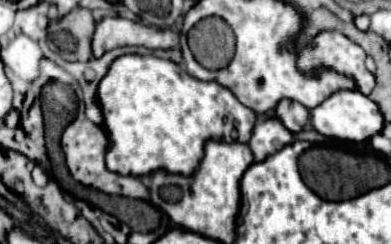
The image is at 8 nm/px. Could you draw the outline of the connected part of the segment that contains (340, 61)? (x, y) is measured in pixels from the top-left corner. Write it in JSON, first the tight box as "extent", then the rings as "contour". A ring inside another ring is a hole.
{"extent":[297,30,375,94],"contour":[[[323,30],[323,32],[319,32],[311,40],[311,44],[301,46],[297,50],[297,68],[303,74],[313,74],[319,68],[335,70],[337,74],[343,74],[343,76],[353,78],[355,80],[355,90],[359,90],[361,94],[369,94],[373,90],[375,82],[373,82],[373,74],[365,68],[365,58],[367,58],[367,54],[365,54],[365,50],[359,44],[351,42],[347,36],[343,36],[337,30]]]}

